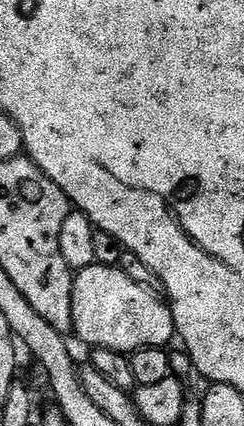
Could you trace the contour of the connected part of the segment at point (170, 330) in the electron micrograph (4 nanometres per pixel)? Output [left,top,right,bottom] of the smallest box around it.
[73,262,176,353]

